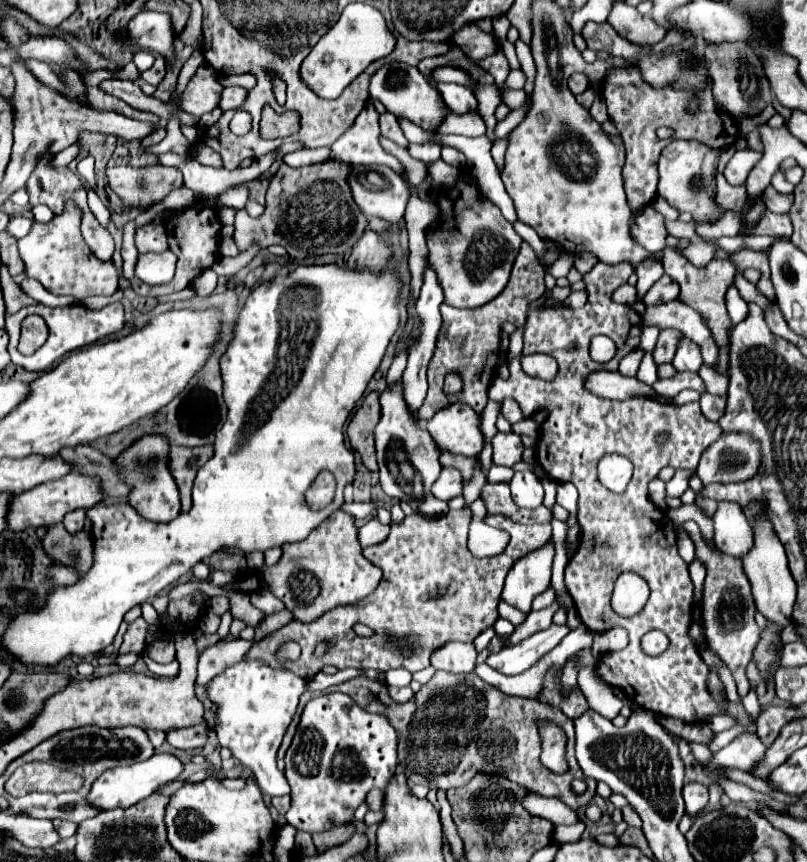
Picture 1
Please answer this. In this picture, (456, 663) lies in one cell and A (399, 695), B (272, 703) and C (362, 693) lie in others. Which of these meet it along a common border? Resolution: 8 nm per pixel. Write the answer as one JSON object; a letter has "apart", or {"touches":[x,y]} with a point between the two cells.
{"A":"apart","B":"apart","C":{"touches":[455,673]}}

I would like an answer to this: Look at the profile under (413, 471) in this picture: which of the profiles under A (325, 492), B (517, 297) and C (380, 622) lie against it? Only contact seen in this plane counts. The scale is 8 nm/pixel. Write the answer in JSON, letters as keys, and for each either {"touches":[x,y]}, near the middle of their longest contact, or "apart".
{"A":"apart","B":{"touches":[418,420]},"C":{"touches":[430,515]}}

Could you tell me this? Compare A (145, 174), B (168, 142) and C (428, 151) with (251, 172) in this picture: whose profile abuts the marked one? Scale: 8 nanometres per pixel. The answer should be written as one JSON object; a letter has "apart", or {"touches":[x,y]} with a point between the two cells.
{"A":{"touches":[176,168]},"B":{"touches":[172,152]},"C":"apart"}

